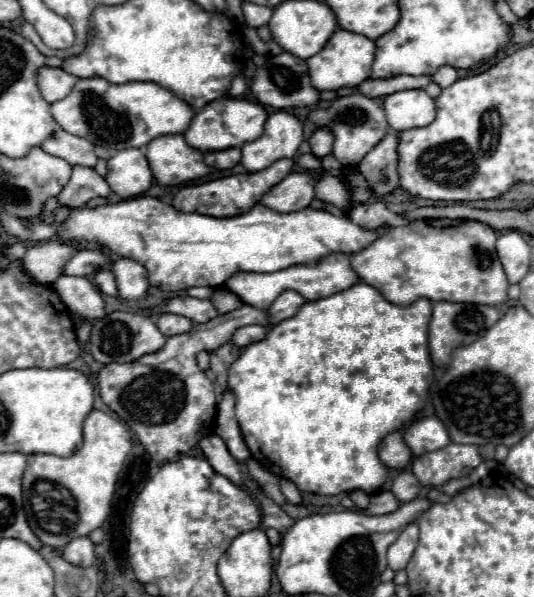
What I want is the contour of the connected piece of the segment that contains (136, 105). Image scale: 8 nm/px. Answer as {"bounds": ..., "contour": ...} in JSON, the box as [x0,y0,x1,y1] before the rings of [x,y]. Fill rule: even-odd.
{"bounds":[50,77,194,151],"contour":[[[102,77],[78,79],[76,87],[64,99],[50,105],[50,111],[64,131],[112,151],[144,147],[156,137],[184,133],[194,115],[188,103],[156,83],[114,85]]]}

